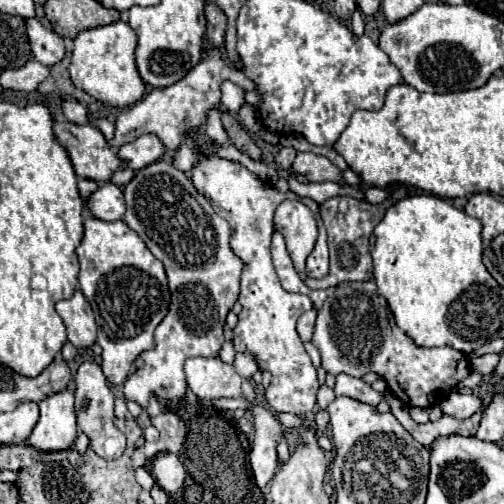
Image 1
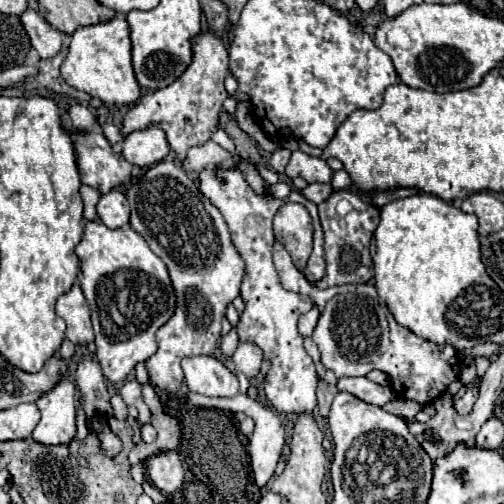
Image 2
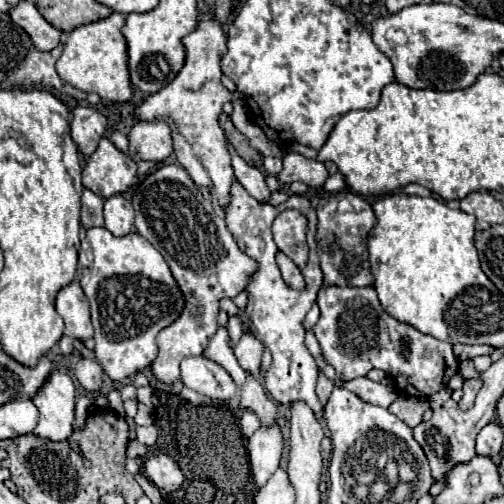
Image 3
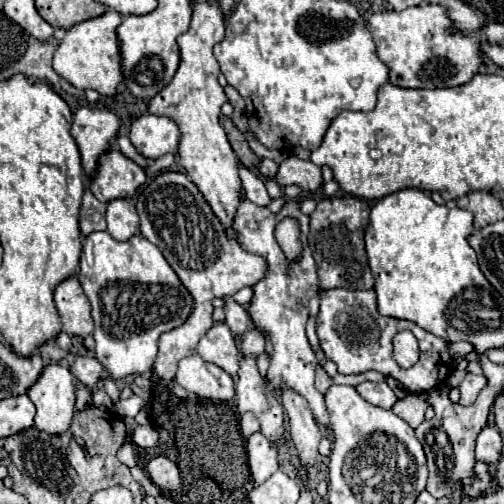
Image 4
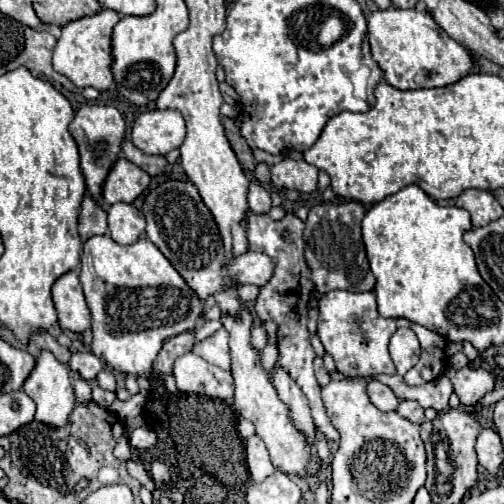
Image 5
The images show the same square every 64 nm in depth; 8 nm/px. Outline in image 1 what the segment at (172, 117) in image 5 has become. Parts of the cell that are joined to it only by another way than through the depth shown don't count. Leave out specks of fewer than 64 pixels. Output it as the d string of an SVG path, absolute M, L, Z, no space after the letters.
M144 134L144 136L138 136L136 140L124 144L118 150L118 156L132 170L140 170L140 168L146 168L148 164L160 160L164 156L164 152L166 152L166 148L156 134Z

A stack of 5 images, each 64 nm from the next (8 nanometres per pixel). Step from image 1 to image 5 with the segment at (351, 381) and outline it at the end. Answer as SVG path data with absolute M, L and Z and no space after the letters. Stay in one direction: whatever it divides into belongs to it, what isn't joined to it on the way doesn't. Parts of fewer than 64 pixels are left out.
M376 380L368 384L368 396L370 396L372 404L374 404L376 408L384 410L384 412L396 410L396 408L398 408L398 404L400 404L398 396L396 396L396 394L386 386L386 384L376 382Z

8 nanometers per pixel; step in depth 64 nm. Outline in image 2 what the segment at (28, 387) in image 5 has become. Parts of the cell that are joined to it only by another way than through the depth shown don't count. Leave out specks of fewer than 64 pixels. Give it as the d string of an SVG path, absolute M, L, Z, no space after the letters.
M62 376L56 386L36 400L42 414L32 438L40 444L68 444L76 434L76 388Z

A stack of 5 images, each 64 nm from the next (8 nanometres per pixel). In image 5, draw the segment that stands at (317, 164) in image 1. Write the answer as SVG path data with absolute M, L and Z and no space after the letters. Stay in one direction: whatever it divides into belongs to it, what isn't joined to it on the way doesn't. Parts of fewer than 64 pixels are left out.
M284 158L272 166L272 184L278 190L286 188L310 194L316 190L316 182L318 182L318 170L312 164L306 164L304 160Z

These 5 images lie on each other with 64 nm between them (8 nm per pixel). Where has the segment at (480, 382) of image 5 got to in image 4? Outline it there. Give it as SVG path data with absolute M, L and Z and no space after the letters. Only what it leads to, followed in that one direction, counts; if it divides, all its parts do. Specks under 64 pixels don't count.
M466 374L464 380L460 382L458 390L460 390L460 404L462 406L468 406L468 404L474 404L476 396L486 388L488 380L484 374L476 376L476 374Z

